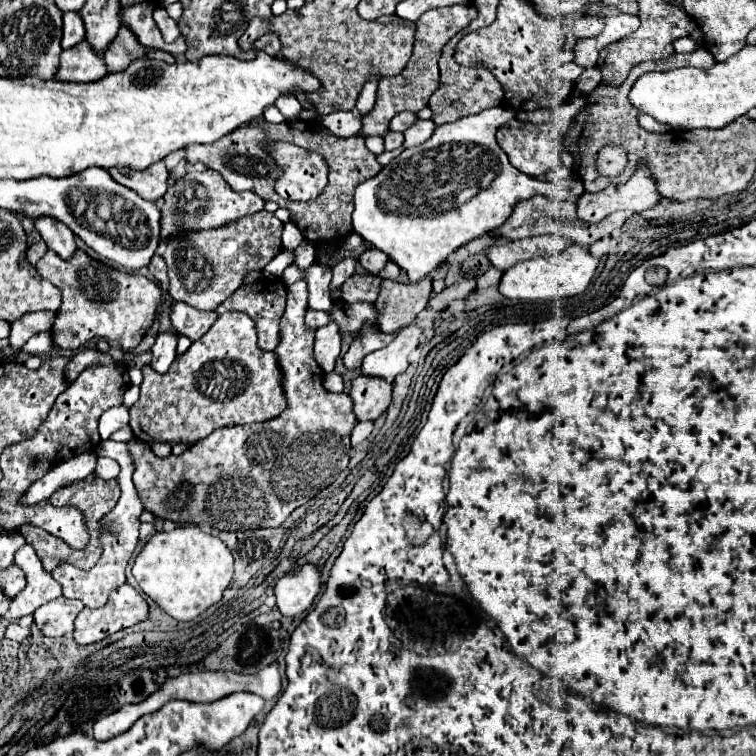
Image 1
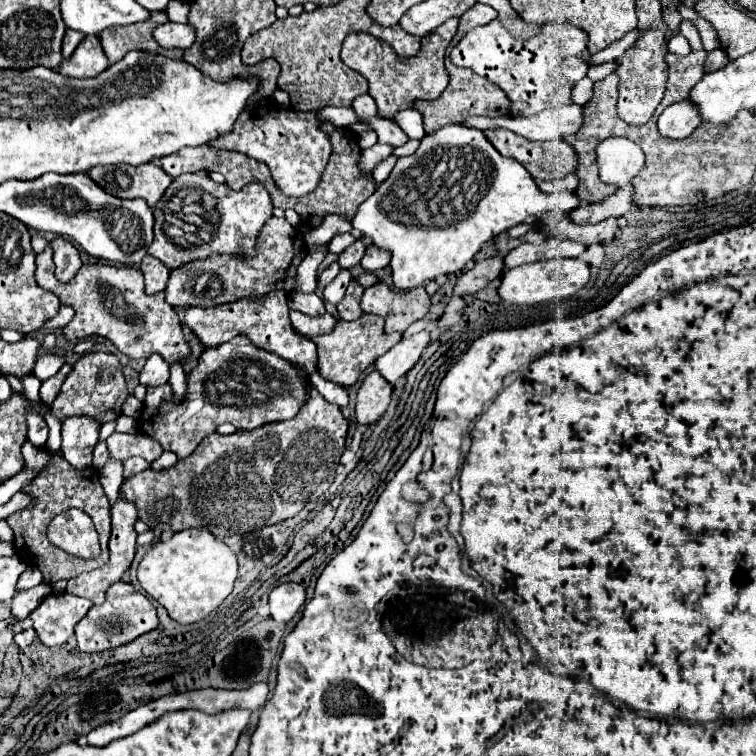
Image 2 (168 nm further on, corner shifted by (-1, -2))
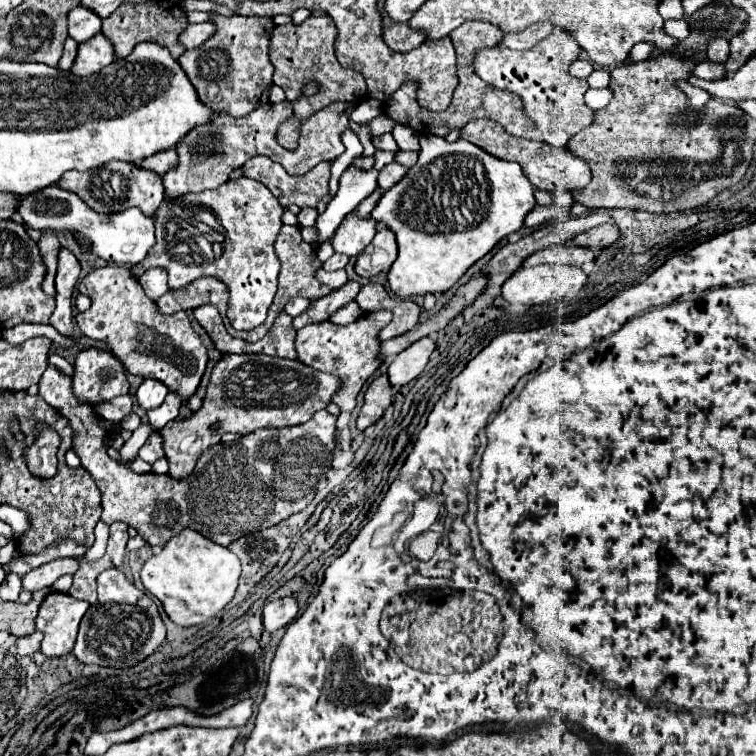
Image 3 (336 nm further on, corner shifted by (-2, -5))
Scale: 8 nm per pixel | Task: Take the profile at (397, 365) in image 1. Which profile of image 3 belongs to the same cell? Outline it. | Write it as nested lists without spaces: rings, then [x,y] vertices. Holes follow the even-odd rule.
[[[423,337],[417,343],[411,343],[399,355],[393,357],[389,365],[389,381],[391,385],[407,385],[415,377],[419,377],[429,363],[429,357],[435,349],[435,341],[431,337]]]

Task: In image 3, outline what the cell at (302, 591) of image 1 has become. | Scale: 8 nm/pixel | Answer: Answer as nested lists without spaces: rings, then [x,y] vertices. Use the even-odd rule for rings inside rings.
[[[293,597],[275,599],[275,601],[267,603],[263,609],[263,625],[269,633],[275,633],[277,629],[293,623],[297,619],[297,613],[299,613],[297,599],[293,599]]]

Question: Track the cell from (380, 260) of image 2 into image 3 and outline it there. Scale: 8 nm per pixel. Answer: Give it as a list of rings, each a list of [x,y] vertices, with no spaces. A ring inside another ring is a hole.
[[[385,225],[379,227],[375,239],[369,243],[369,247],[357,257],[355,263],[355,271],[359,277],[373,277],[381,271],[389,271],[393,261],[397,259],[397,243],[395,243],[395,235],[391,229],[387,229]]]

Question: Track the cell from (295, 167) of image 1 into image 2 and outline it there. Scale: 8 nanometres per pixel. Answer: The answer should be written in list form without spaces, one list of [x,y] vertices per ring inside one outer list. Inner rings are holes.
[[[276,104],[256,108],[256,110],[244,110],[236,122],[234,128],[218,136],[210,142],[212,148],[220,150],[234,150],[242,152],[254,160],[262,160],[270,166],[272,178],[278,184],[280,192],[286,196],[304,196],[316,188],[320,182],[320,176],[324,172],[324,164],[328,164],[330,158],[330,138],[320,128],[324,122],[316,112],[290,112],[288,108],[280,108]]]

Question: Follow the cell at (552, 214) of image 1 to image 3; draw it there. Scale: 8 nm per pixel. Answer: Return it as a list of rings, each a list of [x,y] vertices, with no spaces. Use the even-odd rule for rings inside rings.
[[[605,223],[601,227],[595,227],[591,231],[577,235],[573,243],[581,247],[591,247],[591,249],[603,249],[603,247],[613,245],[617,239],[619,239],[619,229],[613,223]]]

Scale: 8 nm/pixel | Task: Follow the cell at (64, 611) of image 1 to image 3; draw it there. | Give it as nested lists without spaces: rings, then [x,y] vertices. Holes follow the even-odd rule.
[[[49,593],[39,607],[35,619],[37,631],[43,631],[41,651],[47,657],[71,653],[77,637],[77,627],[89,603],[71,597],[69,593]]]

